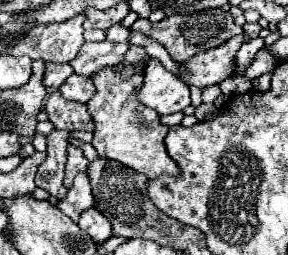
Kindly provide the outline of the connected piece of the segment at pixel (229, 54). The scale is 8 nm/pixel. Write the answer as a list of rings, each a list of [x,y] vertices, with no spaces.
[[[243,33],[233,36],[215,50],[199,52],[197,56],[193,56],[193,60],[183,62],[181,68],[186,72],[184,82],[201,89],[223,82],[227,74],[231,74],[231,66],[235,62],[235,54],[239,46],[244,42],[244,35]]]

